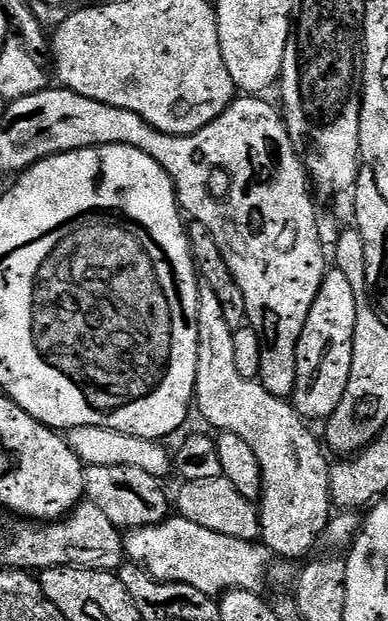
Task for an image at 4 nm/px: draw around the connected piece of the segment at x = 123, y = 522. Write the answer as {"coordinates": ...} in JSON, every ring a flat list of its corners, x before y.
{"coordinates":[[125,465,90,467,85,473,85,493,88,502,103,509,118,529,127,531,141,527,157,526,168,519,171,513,171,499,165,496,162,480,143,473,143,469,127,469]]}

